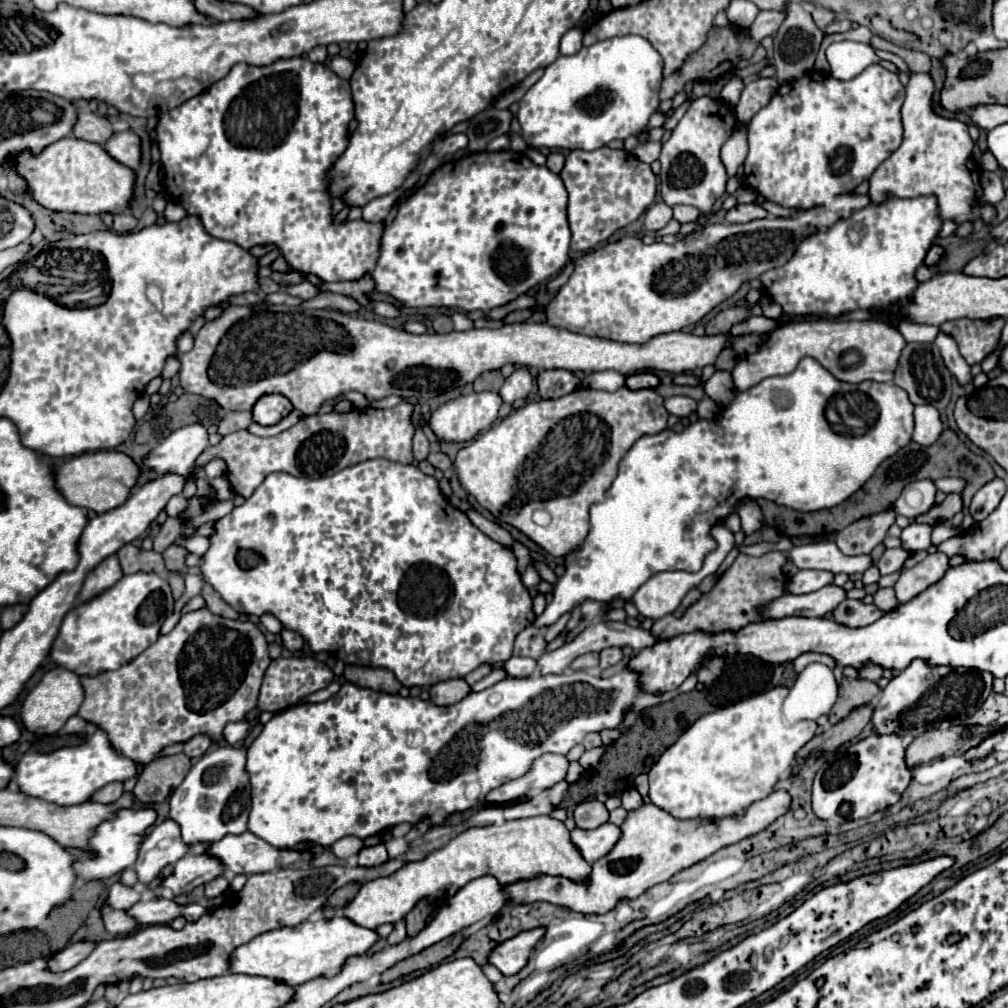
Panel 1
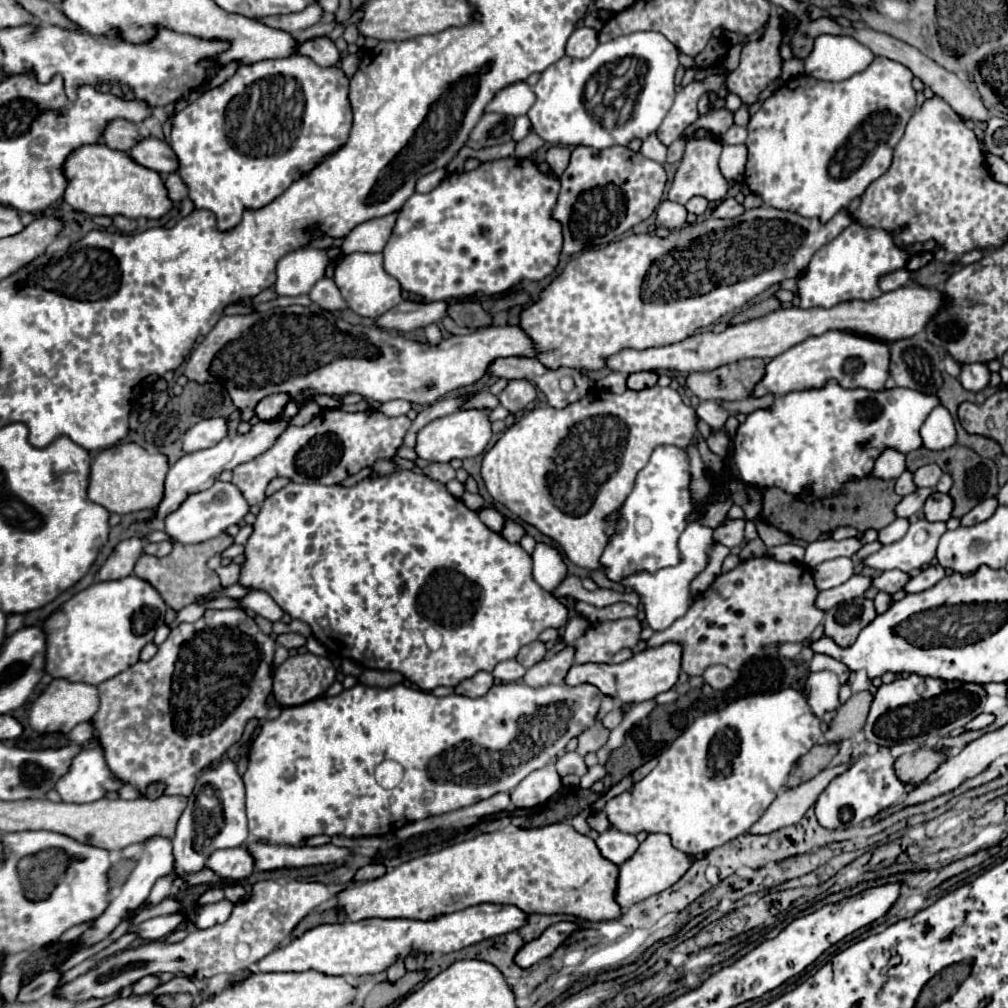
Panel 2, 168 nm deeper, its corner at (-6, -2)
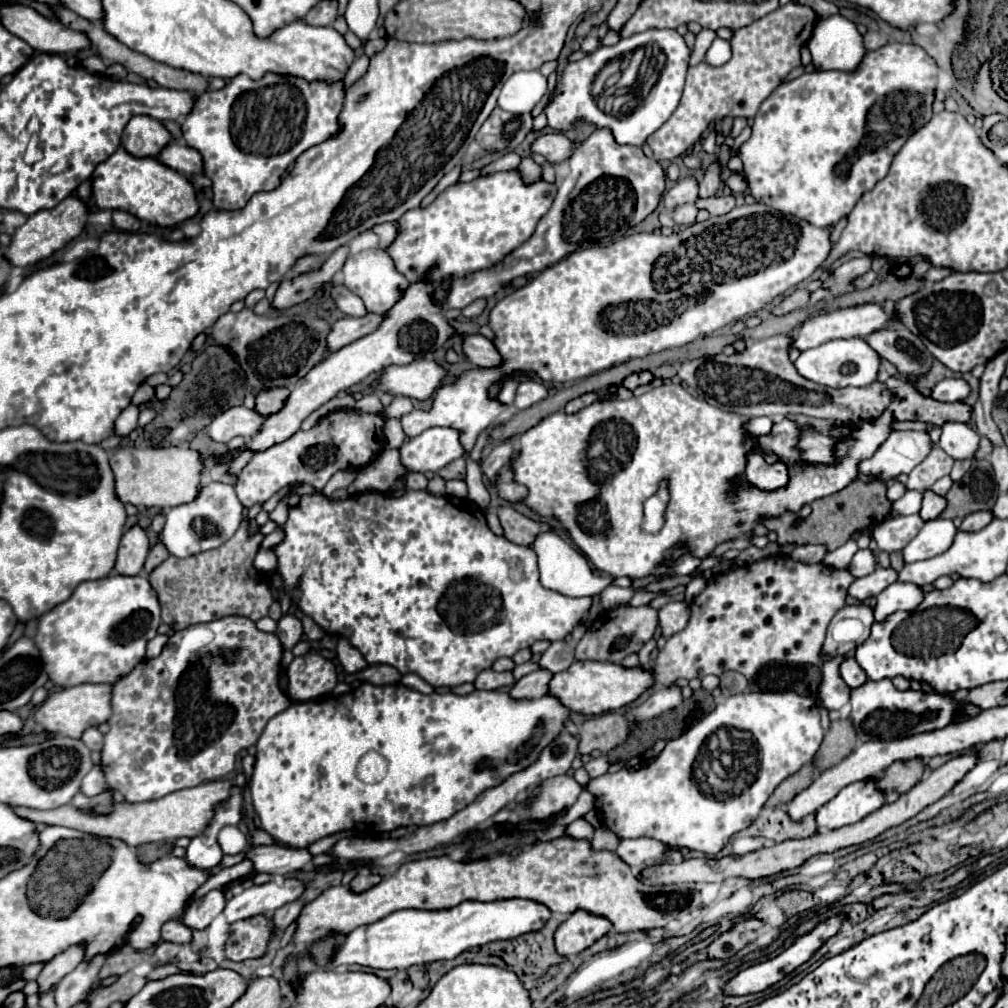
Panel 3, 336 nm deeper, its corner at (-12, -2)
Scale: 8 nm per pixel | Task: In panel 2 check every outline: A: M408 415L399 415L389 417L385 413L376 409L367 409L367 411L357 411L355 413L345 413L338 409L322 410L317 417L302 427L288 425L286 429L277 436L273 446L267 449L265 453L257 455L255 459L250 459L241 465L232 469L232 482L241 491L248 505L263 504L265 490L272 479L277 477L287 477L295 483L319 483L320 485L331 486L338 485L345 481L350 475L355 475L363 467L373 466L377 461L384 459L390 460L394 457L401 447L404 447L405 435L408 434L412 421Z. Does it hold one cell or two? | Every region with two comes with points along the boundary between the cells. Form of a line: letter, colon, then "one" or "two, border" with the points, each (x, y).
A: one

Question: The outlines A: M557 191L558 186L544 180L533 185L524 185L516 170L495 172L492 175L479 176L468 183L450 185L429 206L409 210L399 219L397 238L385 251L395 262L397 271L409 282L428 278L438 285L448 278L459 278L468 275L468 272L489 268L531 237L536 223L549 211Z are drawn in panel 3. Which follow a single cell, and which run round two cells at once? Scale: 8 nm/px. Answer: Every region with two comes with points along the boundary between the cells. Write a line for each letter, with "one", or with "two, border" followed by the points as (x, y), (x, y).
A: one

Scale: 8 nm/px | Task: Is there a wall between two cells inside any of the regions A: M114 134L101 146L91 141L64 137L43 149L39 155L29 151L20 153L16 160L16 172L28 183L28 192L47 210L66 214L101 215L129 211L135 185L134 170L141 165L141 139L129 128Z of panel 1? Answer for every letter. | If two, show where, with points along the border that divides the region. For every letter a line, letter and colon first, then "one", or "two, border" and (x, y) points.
A: two, border (104, 146), (116, 160), (134, 169)

